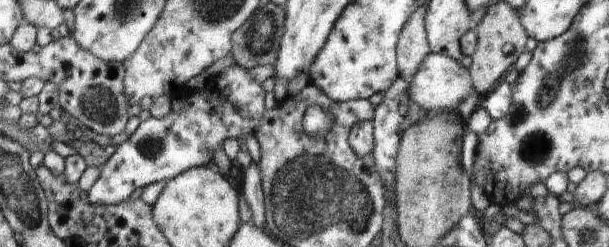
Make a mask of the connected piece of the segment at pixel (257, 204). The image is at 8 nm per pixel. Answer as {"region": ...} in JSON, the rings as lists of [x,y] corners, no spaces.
{"region":[[[255,159],[245,172],[242,194],[252,212],[252,221],[256,227],[265,229],[265,195],[262,187],[261,171]]]}

